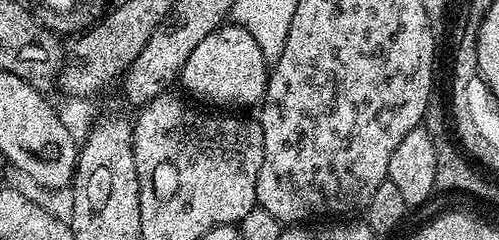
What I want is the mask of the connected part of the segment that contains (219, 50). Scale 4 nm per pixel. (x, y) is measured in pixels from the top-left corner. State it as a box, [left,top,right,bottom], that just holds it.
[179,25,269,109]

